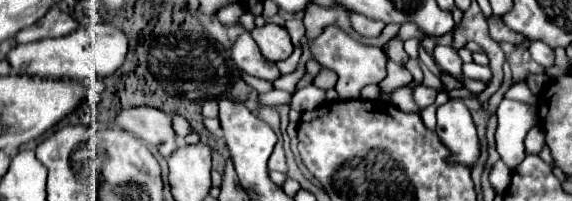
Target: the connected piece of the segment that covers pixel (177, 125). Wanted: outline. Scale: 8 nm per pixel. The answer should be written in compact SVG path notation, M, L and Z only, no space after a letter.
M172 115L172 126L177 136L184 138L193 131L189 122L181 115Z

